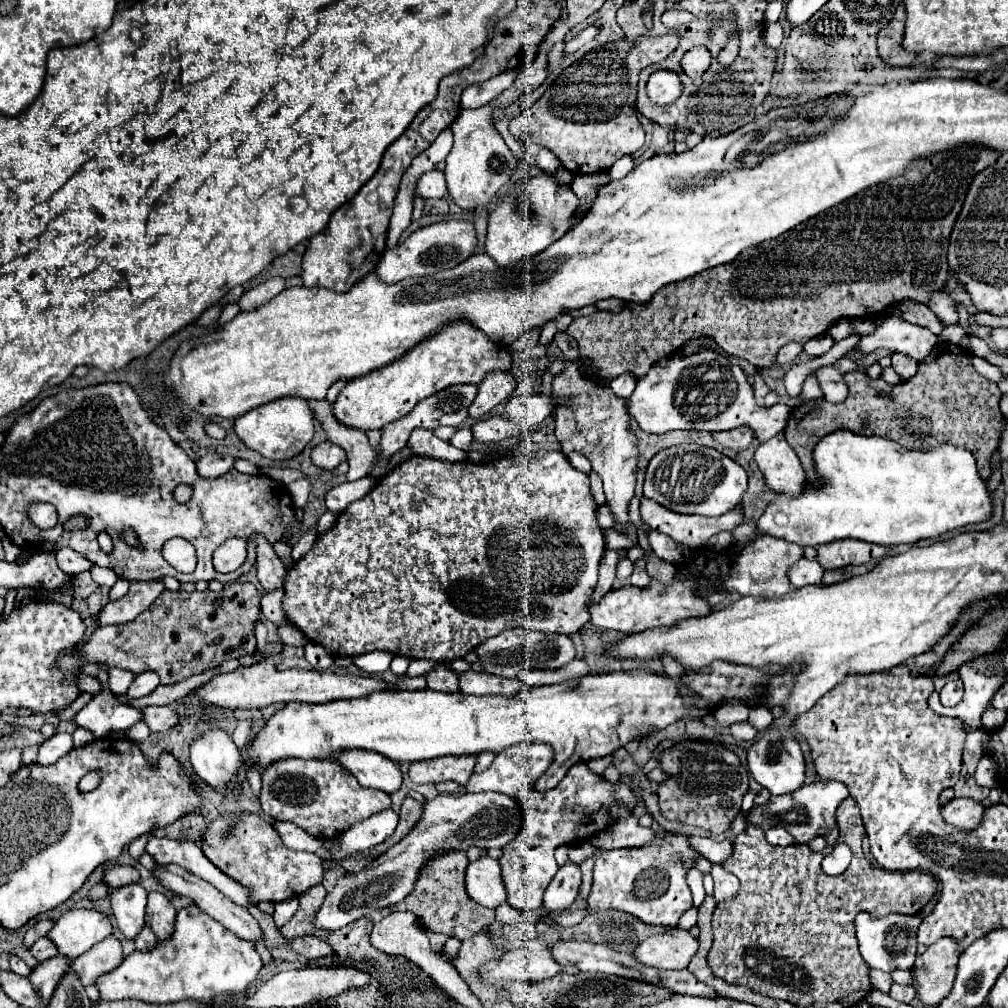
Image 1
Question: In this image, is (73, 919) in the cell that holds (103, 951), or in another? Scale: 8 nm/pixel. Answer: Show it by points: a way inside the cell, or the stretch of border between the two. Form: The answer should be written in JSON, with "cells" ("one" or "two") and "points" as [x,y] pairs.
{"cells":"two","points":[[73,959],[88,952],[90,948],[94,947],[94,944],[102,942],[102,940],[112,935]]}

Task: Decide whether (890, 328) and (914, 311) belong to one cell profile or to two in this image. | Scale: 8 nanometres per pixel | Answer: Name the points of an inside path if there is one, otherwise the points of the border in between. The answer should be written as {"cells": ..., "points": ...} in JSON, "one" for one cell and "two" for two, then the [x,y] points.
{"cells":"two","points":[[886,316],[901,316],[906,322],[927,328],[939,337]]}

